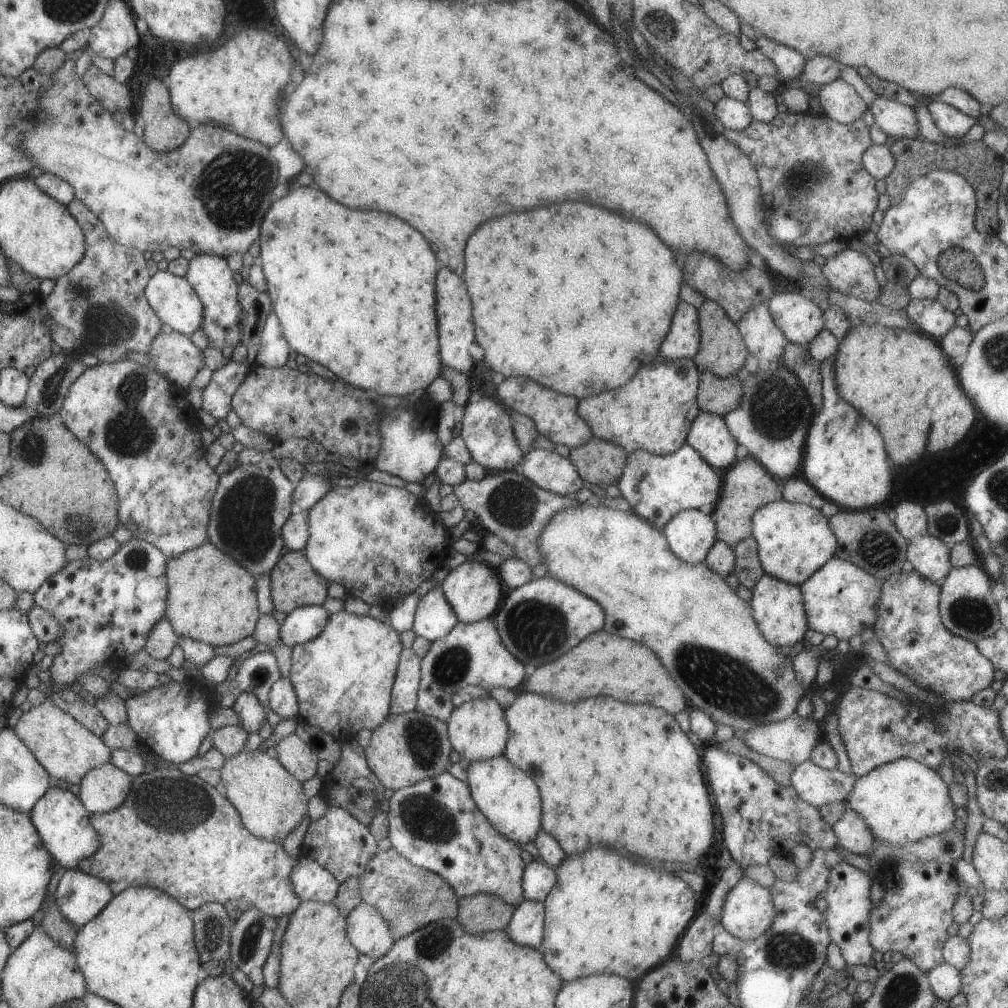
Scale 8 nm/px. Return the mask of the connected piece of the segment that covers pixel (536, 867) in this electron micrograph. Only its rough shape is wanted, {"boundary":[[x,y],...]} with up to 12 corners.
{"boundary":[[539,859],[525,866],[525,898],[544,902],[557,875]]}

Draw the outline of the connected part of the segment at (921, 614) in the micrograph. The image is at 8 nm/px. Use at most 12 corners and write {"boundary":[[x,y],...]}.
{"boundary":[[940,583],[881,586],[875,636],[894,669],[943,702],[991,686],[994,665],[952,634]]}

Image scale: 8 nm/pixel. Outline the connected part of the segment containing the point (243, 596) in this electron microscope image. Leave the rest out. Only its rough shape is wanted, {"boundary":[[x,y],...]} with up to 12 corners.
{"boundary":[[210,541],[168,559],[180,638],[255,631],[256,578]]}

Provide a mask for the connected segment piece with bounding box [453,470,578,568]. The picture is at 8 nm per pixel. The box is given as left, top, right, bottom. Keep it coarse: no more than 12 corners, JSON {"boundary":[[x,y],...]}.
{"boundary":[[516,470],[453,494],[531,568],[557,512],[578,504]]}

